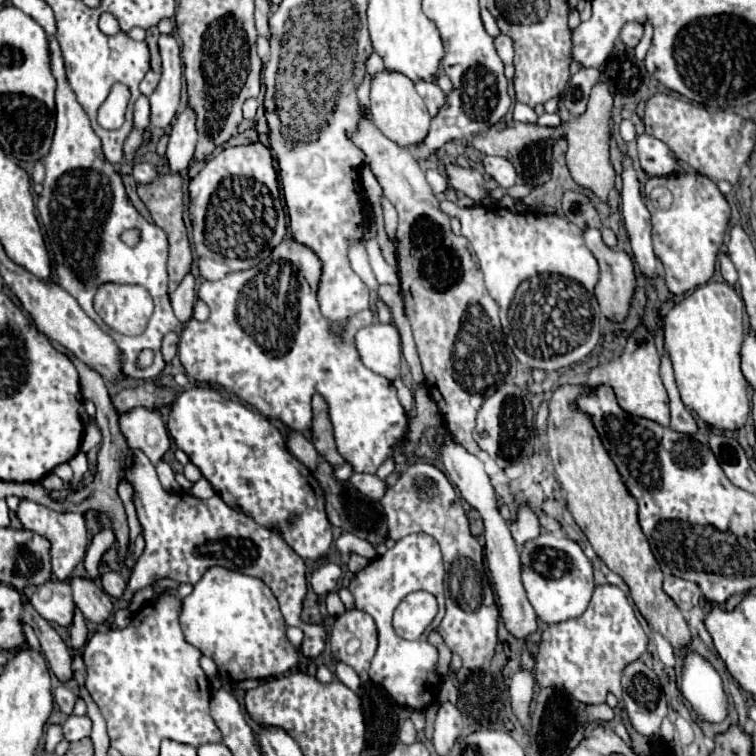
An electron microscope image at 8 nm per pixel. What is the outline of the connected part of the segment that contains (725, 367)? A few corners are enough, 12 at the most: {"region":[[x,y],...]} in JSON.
{"region":[[723,281],[665,319],[683,405],[737,431],[751,411],[741,373],[743,299]]}

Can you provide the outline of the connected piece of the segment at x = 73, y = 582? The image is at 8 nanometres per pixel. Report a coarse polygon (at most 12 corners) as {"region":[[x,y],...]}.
{"region":[[71,577],[75,605],[85,619],[105,621],[111,597],[89,577]]}

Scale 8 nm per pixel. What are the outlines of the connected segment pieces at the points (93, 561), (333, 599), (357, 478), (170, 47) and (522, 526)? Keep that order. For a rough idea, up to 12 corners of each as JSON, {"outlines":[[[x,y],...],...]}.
{"outlines":[[[101,529],[93,537],[85,569],[91,579],[99,575],[101,555],[113,545],[111,529]],[[337,591],[327,595],[327,613],[337,617],[345,611]],[[355,473],[353,487],[379,501],[387,491],[387,483],[377,475]],[[159,37],[163,75],[149,97],[151,127],[169,127],[181,97],[181,51]],[[527,503],[511,521],[513,539],[521,547],[541,533],[541,523]]]}

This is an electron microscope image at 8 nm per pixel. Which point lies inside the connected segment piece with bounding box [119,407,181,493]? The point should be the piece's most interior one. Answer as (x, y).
(143, 429)

